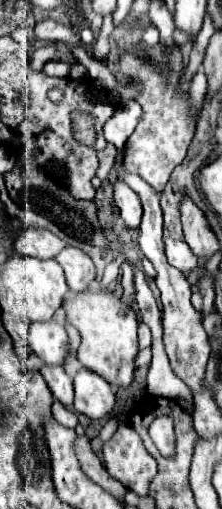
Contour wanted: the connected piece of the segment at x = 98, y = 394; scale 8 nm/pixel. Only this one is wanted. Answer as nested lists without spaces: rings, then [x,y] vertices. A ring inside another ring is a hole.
[[[79,369],[79,373],[73,379],[75,385],[75,401],[73,407],[87,415],[89,419],[103,419],[107,417],[115,407],[115,393],[111,391],[111,385],[101,379],[95,371]]]

